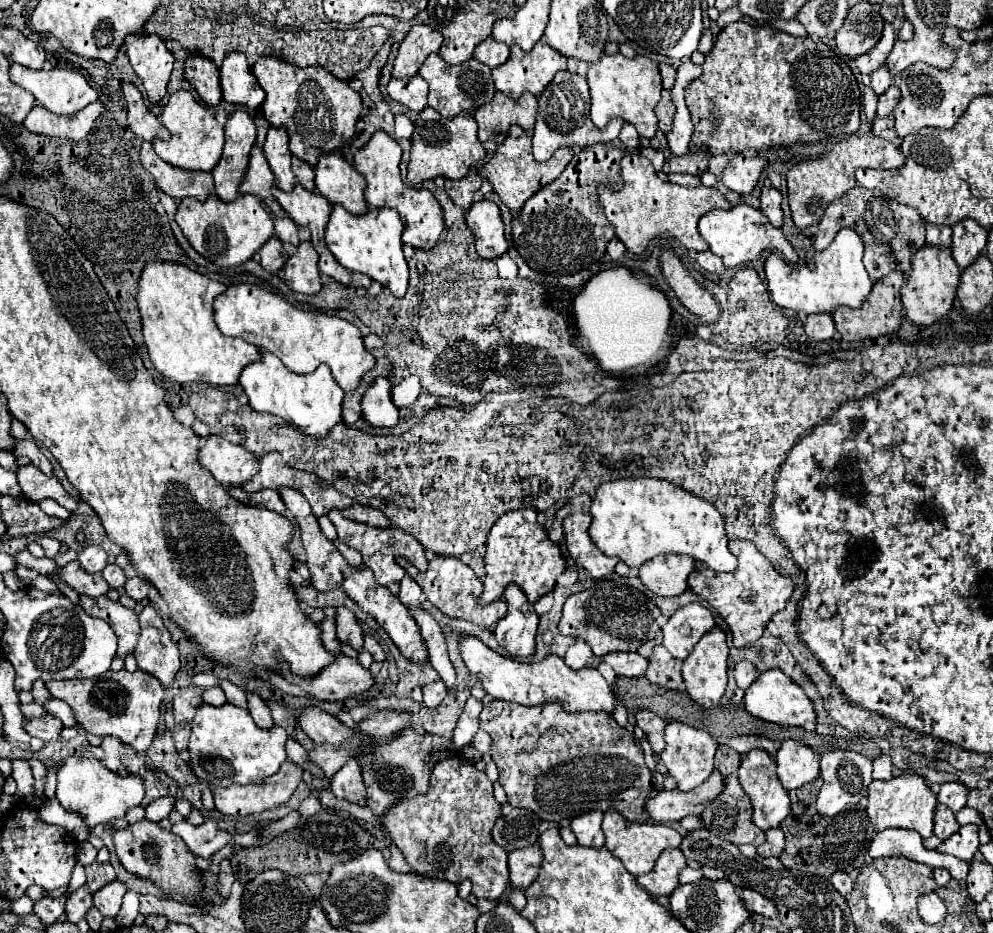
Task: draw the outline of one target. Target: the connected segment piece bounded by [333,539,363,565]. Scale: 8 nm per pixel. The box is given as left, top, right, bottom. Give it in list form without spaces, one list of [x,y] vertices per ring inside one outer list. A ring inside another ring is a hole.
[[[335,539],[333,543],[335,543],[335,547],[339,549],[339,553],[349,561],[349,565],[363,565],[363,563],[361,563],[361,555],[359,555],[355,549],[347,547],[347,545],[345,545],[345,543],[341,543],[339,539]]]

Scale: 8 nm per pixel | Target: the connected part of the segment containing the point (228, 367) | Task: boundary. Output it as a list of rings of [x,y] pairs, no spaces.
[[[149,261],[149,265],[145,265],[137,281],[137,307],[141,313],[147,355],[163,377],[175,383],[201,381],[201,383],[211,383],[211,385],[235,385],[239,381],[239,373],[243,371],[243,367],[259,359],[255,345],[249,345],[247,341],[241,341],[235,337],[225,337],[217,329],[213,321],[211,303],[215,295],[223,291],[225,291],[223,283],[213,281],[207,275],[195,273],[187,265],[179,265],[177,261]]]

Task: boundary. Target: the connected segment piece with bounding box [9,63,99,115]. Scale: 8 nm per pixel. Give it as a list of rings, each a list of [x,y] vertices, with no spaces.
[[[13,63],[9,75],[11,75],[13,83],[17,83],[19,87],[27,89],[29,93],[33,93],[37,105],[41,105],[47,111],[57,113],[57,115],[73,115],[73,113],[81,111],[83,107],[87,107],[89,103],[93,103],[93,101],[99,99],[97,91],[87,83],[87,79],[81,73],[73,71],[73,69],[51,69],[51,71],[35,69],[33,71],[33,69],[27,69],[23,65]]]

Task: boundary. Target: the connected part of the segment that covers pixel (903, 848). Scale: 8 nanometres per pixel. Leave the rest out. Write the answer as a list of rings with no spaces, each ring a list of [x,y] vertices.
[[[885,829],[881,833],[875,833],[871,847],[871,857],[907,857],[917,863],[930,867],[945,867],[953,879],[961,881],[967,877],[969,865],[965,861],[959,861],[957,857],[949,857],[947,853],[937,850],[925,849],[923,837],[919,833],[913,833],[911,829]]]

